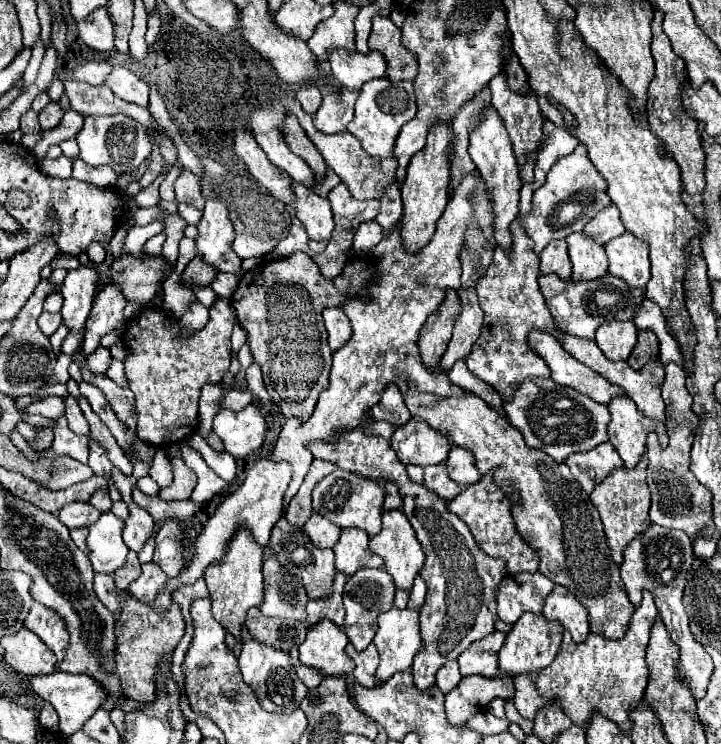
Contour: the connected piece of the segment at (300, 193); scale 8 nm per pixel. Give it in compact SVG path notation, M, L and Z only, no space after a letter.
M296 184L292 190L296 194L296 200L292 202L292 214L302 222L308 238L328 240L334 230L330 202L302 184Z

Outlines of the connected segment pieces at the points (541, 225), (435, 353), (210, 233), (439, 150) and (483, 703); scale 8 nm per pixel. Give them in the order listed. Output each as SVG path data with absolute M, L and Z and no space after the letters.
M578 144L572 154L562 156L550 168L546 182L534 192L532 212L524 218L524 228L534 240L534 252L540 254L550 240L566 239L570 234L582 232L584 226L608 204L612 204L612 200L606 192L606 180L590 164L584 144Z
M448 290L444 302L438 306L434 314L430 314L420 328L418 334L418 350L420 350L420 362L430 372L436 372L440 358L444 354L444 348L448 346L450 334L452 334L452 320L456 320L456 312L460 312L460 300L456 292Z
M216 198L214 200L206 200L204 216L202 216L200 224L198 224L198 230L200 230L200 236L196 240L196 248L198 248L198 252L204 254L204 260L208 264L212 264L217 270L236 274L240 278L244 274L244 270L242 270L242 260L234 254L234 250L230 246L230 242L234 240L234 224L230 220L226 204L216 200Z
M434 124L428 132L428 142L424 150L420 150L408 164L406 178L400 186L402 192L402 228L400 236L404 242L406 252L420 252L434 236L436 222L442 216L448 204L448 182L450 182L450 168L448 168L448 144L452 140L452 128L448 124Z
M466 676L460 680L460 684L446 694L446 714L448 720L456 726L464 726L470 716L476 712L486 710L486 706L496 698L496 696L508 696L512 698L512 676L496 676L496 678L486 678L486 676Z

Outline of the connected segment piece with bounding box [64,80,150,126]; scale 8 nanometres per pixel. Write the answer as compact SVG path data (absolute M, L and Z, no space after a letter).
M68 80L64 82L66 94L70 98L72 110L80 112L82 116L92 114L128 114L134 120L140 120L142 124L150 126L150 112L148 108L124 102L122 98L114 96L106 86L90 86L84 82Z

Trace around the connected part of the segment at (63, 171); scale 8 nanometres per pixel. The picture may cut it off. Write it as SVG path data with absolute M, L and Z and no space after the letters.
M60 156L56 160L50 160L50 158L44 158L40 162L40 170L46 174L46 176L54 176L54 178L70 178L72 174L72 162L74 158L68 158L68 156Z

